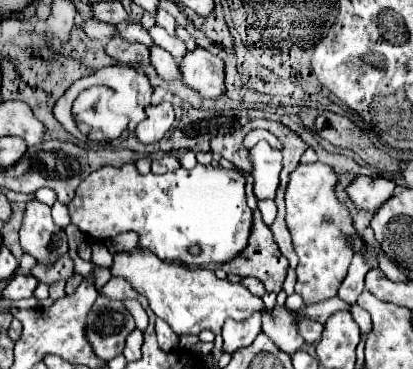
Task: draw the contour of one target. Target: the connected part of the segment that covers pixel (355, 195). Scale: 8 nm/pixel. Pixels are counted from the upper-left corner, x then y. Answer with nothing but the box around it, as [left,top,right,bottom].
[347,177,395,213]

